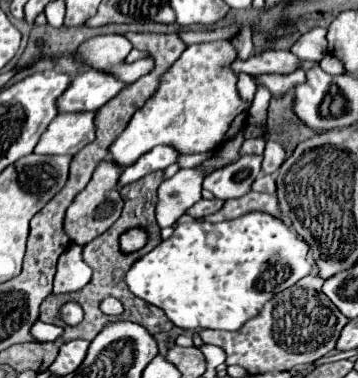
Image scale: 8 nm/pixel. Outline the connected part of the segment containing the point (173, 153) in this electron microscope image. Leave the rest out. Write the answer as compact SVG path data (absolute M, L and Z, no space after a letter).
M157 146L155 150L147 152L145 156L141 156L133 166L125 168L121 172L121 178L119 178L119 188L127 186L129 182L135 182L139 178L143 178L145 174L151 174L151 172L157 172L157 170L165 170L169 164L173 164L177 160L177 150L173 150L171 146Z

